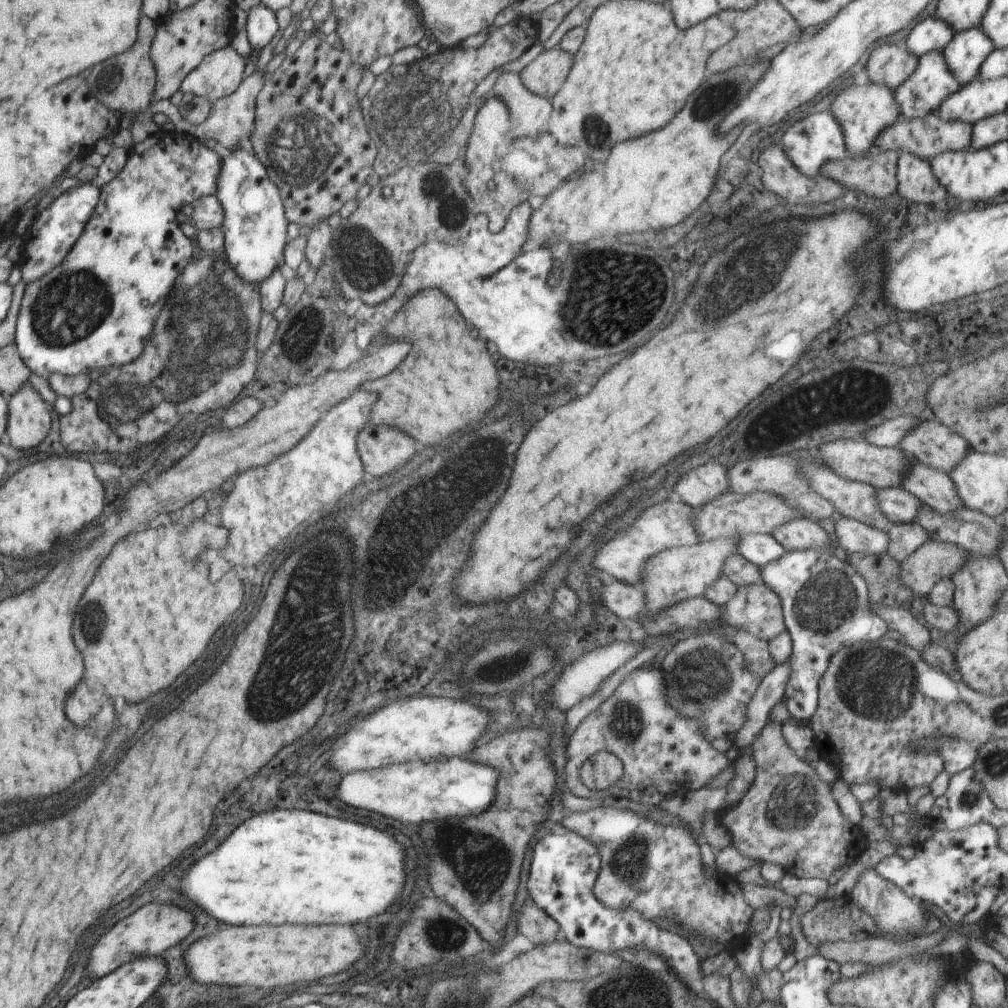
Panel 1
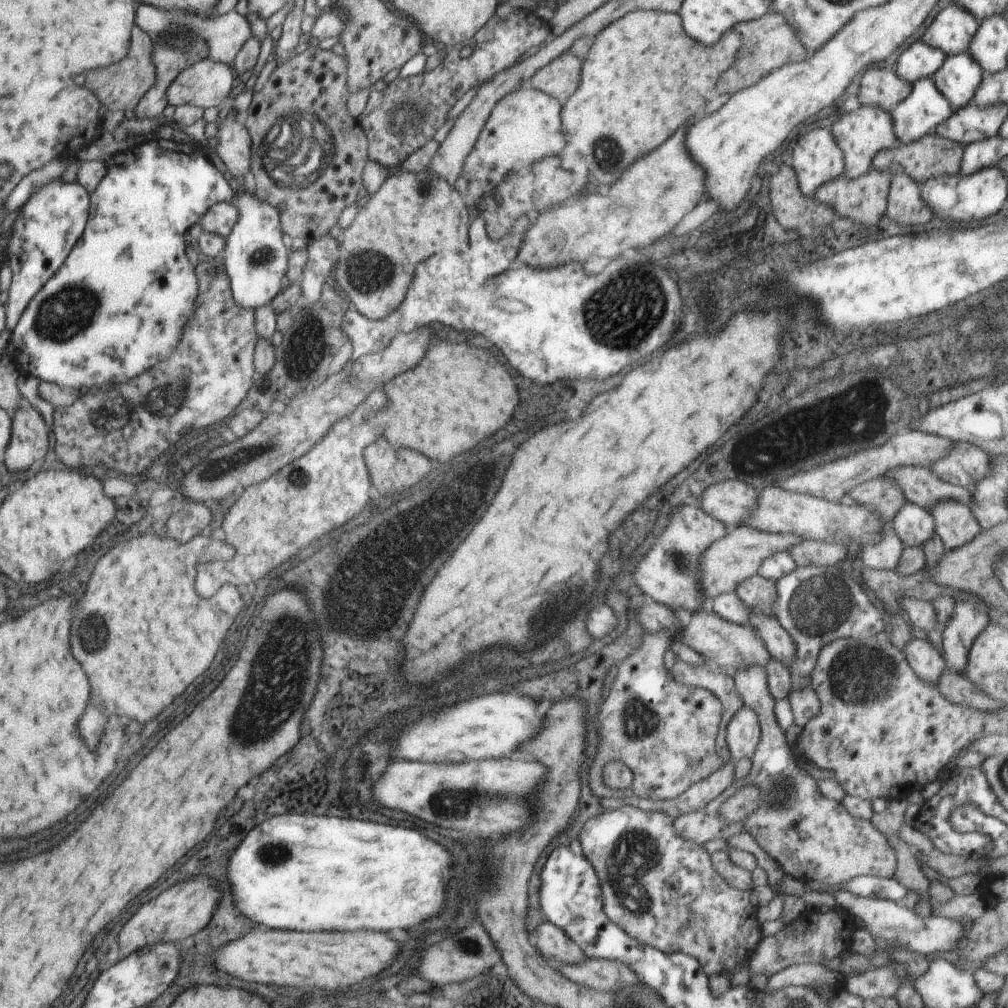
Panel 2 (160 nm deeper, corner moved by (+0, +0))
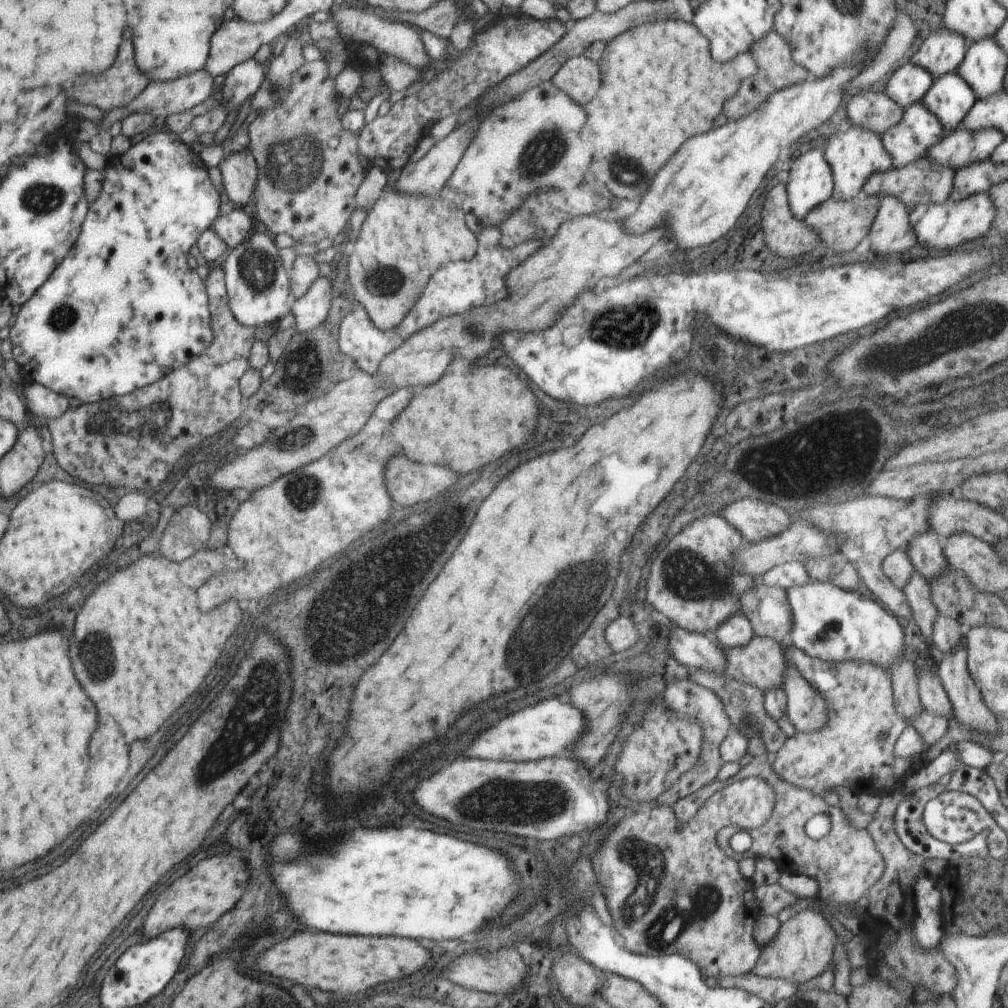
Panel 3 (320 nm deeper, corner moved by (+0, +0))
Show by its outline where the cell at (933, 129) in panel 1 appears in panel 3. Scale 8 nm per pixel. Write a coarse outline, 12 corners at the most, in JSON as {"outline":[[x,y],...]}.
{"outline":[[922,156],[874,173],[869,197],[896,197],[912,212],[946,202],[955,172]]}

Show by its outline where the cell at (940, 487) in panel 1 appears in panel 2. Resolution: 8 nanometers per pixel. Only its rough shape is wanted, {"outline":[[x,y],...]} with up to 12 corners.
{"outline":[[964,502],[930,508],[946,552],[968,544],[982,528]]}

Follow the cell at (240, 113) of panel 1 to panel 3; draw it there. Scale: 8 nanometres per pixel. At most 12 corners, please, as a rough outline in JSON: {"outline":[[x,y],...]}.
{"outline":[[248,148],[218,166],[224,198],[236,208],[253,199],[258,164]]}

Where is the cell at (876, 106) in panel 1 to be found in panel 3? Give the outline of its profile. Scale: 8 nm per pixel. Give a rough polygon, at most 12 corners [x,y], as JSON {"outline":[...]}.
{"outline":[[853,126],[827,132],[831,196],[853,199],[894,168],[881,136]]}

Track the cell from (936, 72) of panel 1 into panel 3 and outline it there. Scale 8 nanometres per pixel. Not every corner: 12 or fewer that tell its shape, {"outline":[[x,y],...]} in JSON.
{"outline":[[924,101],[909,106],[881,141],[899,169],[942,140]]}

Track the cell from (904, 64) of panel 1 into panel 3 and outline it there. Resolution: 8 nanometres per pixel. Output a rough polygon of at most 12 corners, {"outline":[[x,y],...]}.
{"outline":[[870,89],[846,105],[853,126],[882,136],[903,117],[886,93]]}

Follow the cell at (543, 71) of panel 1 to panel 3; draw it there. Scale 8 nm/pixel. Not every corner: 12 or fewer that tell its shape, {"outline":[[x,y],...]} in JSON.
{"outline":[[582,54],[550,82],[583,107],[598,94],[600,64]]}

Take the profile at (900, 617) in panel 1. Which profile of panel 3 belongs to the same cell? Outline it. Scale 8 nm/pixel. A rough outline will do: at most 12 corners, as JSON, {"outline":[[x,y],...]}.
{"outline":[[926,668],[918,671],[923,708],[950,720],[953,706],[940,677]]}

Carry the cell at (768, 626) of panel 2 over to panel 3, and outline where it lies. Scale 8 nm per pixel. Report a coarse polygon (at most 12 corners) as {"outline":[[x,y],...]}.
{"outline":[[787,662],[783,690],[796,732],[826,725],[824,699]]}

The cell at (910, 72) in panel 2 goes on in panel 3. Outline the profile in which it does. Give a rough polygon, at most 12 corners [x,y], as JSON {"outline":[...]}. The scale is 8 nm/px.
{"outline":[[909,62],[884,92],[905,112],[924,101],[934,79]]}

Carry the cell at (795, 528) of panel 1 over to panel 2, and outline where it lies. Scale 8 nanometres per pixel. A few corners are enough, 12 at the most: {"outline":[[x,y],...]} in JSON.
{"outline":[[803,539],[797,566],[839,567],[847,547],[837,541]]}

